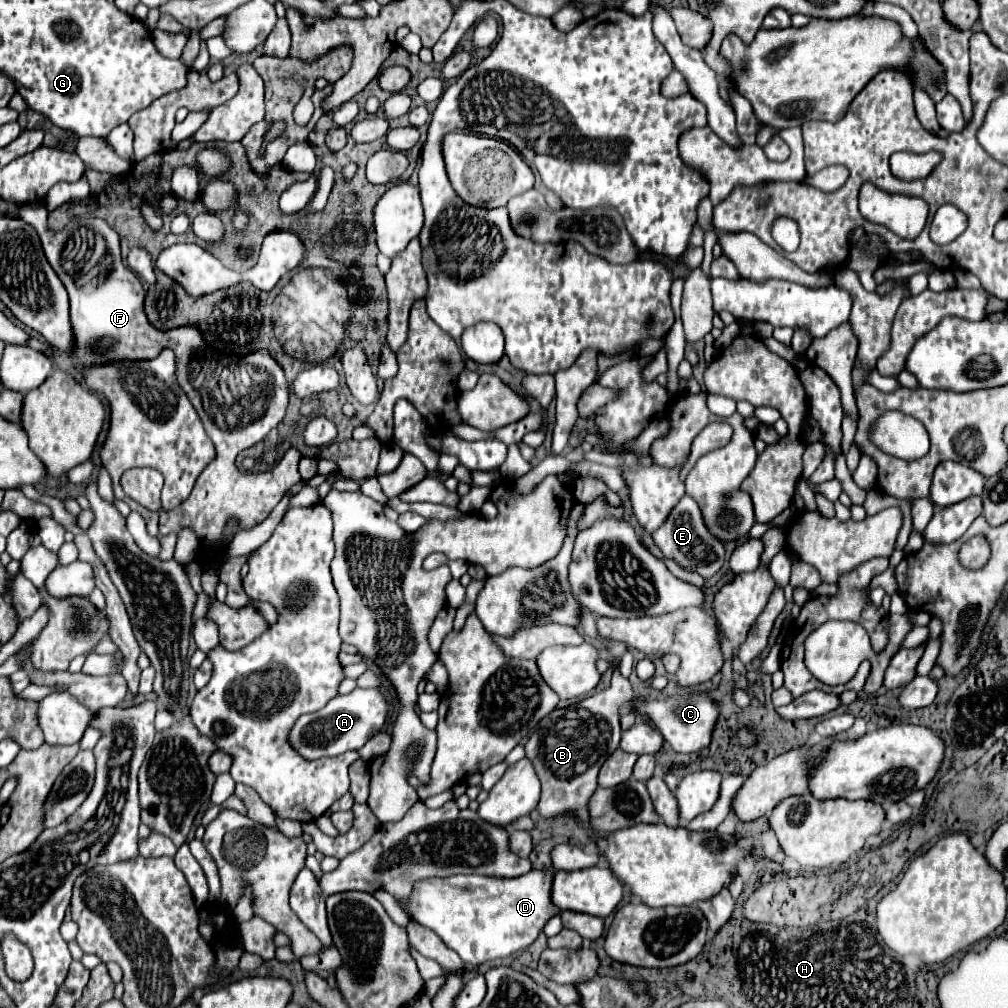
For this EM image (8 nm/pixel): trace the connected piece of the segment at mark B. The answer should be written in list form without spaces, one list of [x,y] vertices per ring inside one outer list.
[[[613,671],[613,679],[607,689],[575,705],[555,709],[539,723],[535,733],[531,733],[525,751],[533,761],[543,785],[541,801],[537,805],[541,817],[549,819],[565,811],[575,811],[583,825],[589,829],[587,801],[591,797],[591,791],[597,789],[597,773],[601,765],[619,747],[619,707],[631,697],[631,683],[621,677],[619,671]]]

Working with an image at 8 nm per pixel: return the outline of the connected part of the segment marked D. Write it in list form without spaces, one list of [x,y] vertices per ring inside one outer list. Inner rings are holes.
[[[533,869],[515,879],[485,875],[429,877],[413,883],[411,895],[399,901],[399,907],[409,919],[435,931],[467,967],[479,967],[493,959],[519,955],[537,939],[547,917],[559,911],[551,905],[551,877],[553,869]]]

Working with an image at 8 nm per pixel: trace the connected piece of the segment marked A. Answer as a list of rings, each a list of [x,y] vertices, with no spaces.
[[[355,689],[349,695],[337,695],[323,709],[299,717],[291,729],[291,745],[305,759],[335,757],[345,751],[361,749],[367,739],[377,735],[389,719],[389,701],[379,689]]]

